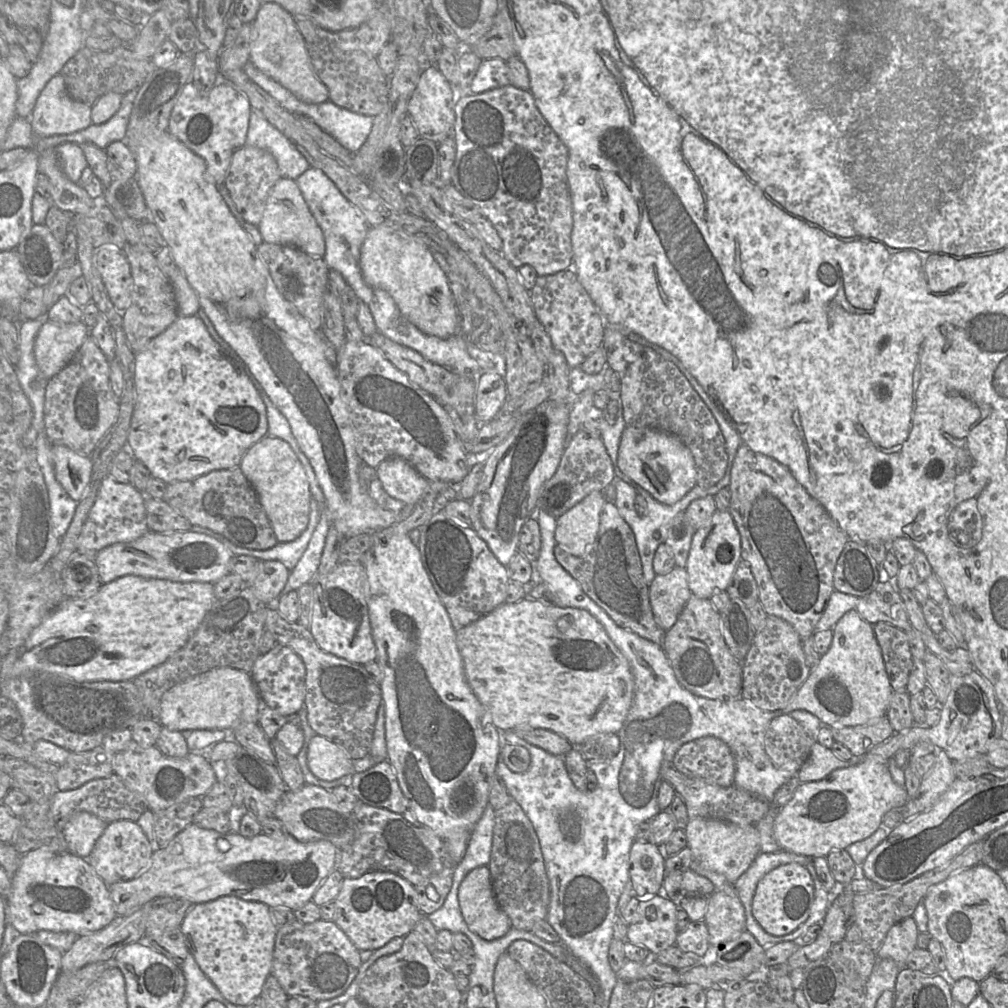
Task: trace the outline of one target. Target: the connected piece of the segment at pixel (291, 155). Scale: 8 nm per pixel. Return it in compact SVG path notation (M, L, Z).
M255 109L251 111L246 145L269 151L276 159L280 177L296 180L310 167L294 145Z

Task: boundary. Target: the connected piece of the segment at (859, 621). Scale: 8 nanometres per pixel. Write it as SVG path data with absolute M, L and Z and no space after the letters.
M853 609L834 625L828 651L820 656L806 681L780 711L790 714L794 710L806 710L828 727L864 725L887 714L893 692L873 625Z

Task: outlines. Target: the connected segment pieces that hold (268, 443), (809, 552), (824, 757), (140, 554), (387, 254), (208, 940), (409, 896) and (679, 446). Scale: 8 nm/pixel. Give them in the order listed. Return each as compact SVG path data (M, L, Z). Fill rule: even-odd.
M263 437L246 451L239 467L257 493L278 542L296 540L309 524L311 492L305 470L289 443Z
M742 443L735 456L730 483L731 514L741 538L741 560L751 569L758 588L758 600L768 616L787 621L801 639L812 636L833 587L836 562L849 540L846 532L820 501L814 498L785 465Z
M816 741L811 747L807 760L797 772L797 777L801 783L819 781L826 778L834 770L856 765L862 759L862 757L853 755L850 760L842 760L830 748Z
M149 530L131 542L121 542L100 550L94 557L102 584L112 582L122 576L136 575L144 578L165 579L174 582L215 583L230 573L230 561L234 555L218 540L205 534L185 532L154 532Z
M371 226L361 246L359 263L366 284L374 289L386 290L393 297L405 318L422 332L441 338L460 333L460 319L447 275L421 239L408 235L398 227Z
M221 896L215 900L197 903L194 904L190 910L187 912L186 916L184 917L180 927L181 932L183 933L186 944L189 949L189 952L194 956L197 964L201 968L201 970L205 973L205 975L210 979L210 981L216 986L216 988L220 991L222 996L235 1005L241 1005L245 1007L249 1004L254 998L261 995L263 985L265 983L266 978L271 974L272 965L273 965L273 953L275 948L275 940L276 940L276 933L278 930L277 924L272 918L272 909L262 903L257 901L247 901L241 899L236 896Z
M384 871L359 878L344 878L335 903L335 923L360 951L377 950L396 937L405 937L421 919L415 886L403 877Z
M625 426L617 464L625 475L665 505L675 504L696 485L696 467L691 451L677 436L662 430Z

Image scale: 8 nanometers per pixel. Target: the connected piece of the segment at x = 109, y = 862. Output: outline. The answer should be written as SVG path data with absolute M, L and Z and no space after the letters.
M117 820L106 825L103 833L87 857L97 875L108 885L127 881L138 876L149 867L154 852L154 847L147 836L132 820Z

